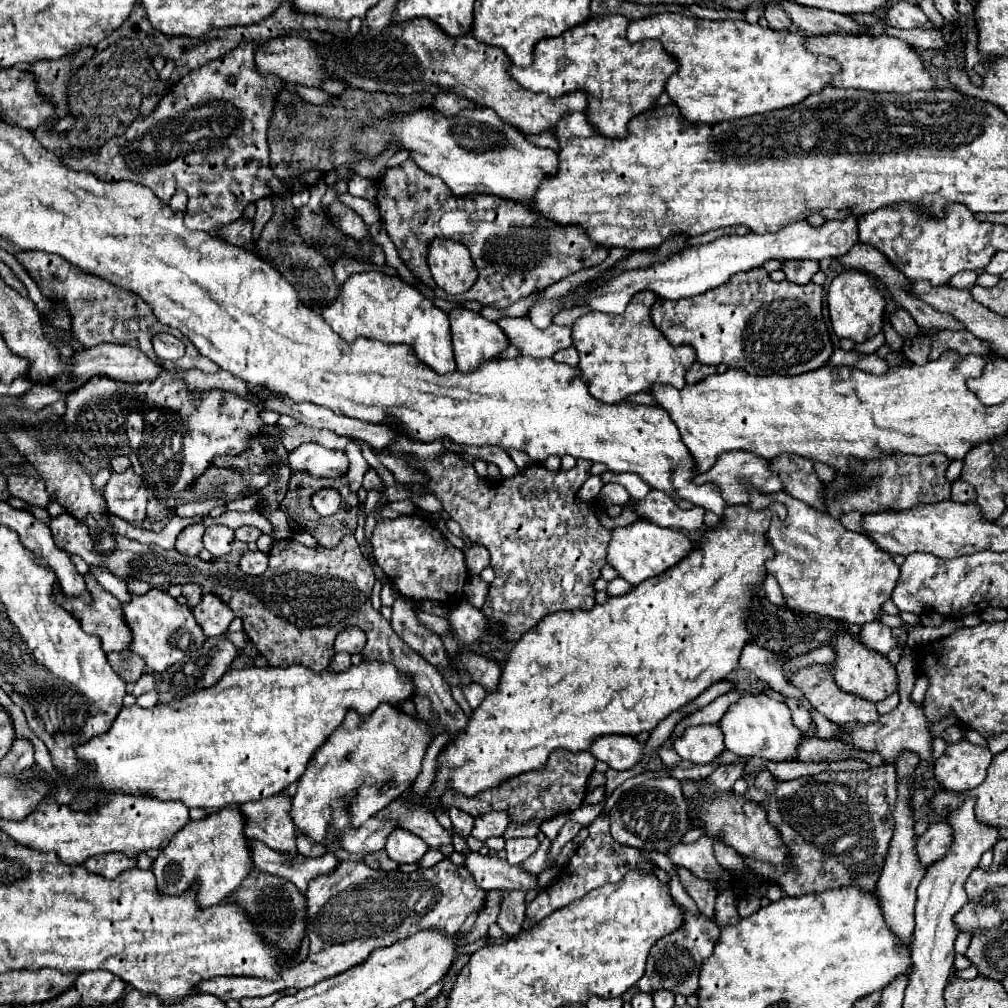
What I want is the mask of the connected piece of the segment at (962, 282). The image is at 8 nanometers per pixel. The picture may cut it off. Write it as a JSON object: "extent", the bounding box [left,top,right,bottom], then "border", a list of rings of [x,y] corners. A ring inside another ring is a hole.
{"extent":[948,272,978,288],"border":[[[960,272],[954,278],[950,278],[948,284],[954,288],[972,288],[976,284],[976,278],[978,278],[976,272]]]}

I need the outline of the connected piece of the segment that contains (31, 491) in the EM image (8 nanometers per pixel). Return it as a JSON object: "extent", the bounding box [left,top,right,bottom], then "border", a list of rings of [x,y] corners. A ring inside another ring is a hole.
{"extent":[8,474,50,508],"border":[[[10,474],[8,476],[8,492],[20,500],[24,500],[26,504],[36,504],[46,508],[50,498],[48,492],[44,488],[44,482],[40,478],[32,478],[32,476],[20,476],[20,474]]]}

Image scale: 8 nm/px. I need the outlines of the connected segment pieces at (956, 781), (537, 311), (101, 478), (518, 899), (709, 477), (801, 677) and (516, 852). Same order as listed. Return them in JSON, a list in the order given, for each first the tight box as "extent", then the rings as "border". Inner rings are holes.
[{"extent":[934,738,992,792],"border":[[[962,738],[956,744],[946,744],[946,752],[934,764],[934,774],[944,788],[964,792],[978,786],[986,778],[990,760],[992,752],[988,748]]]},{"extent":[528,298,562,328],"border":[[[556,298],[556,300],[544,300],[544,302],[540,302],[540,304],[534,304],[534,306],[530,308],[530,312],[528,312],[532,324],[534,324],[536,328],[548,328],[550,322],[552,322],[552,316],[560,310],[560,304],[562,304],[562,302],[558,302],[558,298]]]},{"extent":[93,466,111,495],"border":[[[104,466],[104,467],[99,468],[97,474],[93,478],[93,484],[96,488],[96,490],[98,490],[98,492],[100,492],[100,494],[102,494],[102,495],[103,495],[103,491],[104,491],[104,486],[106,485],[106,482],[110,478],[110,475],[111,475],[110,467]]]},{"extent":[498,890,526,936],"border":[[[514,890],[504,892],[504,906],[502,906],[498,924],[500,924],[500,928],[502,928],[508,936],[514,936],[514,934],[518,934],[518,932],[522,930],[524,908],[526,908],[524,896],[526,896],[526,894],[516,894]]]},{"extent":[696,450,784,504],"border":[[[744,450],[720,454],[716,466],[704,474],[698,474],[696,482],[714,482],[728,504],[746,504],[748,494],[742,494],[742,478],[760,488],[760,492],[784,490],[780,476],[768,466],[768,462],[770,460]]]},{"extent":[790,664,878,724],"border":[[[814,664],[814,666],[804,666],[796,672],[792,672],[790,676],[790,682],[800,688],[804,692],[804,696],[810,700],[810,704],[820,712],[824,714],[830,722],[834,724],[872,724],[872,722],[878,722],[878,712],[876,712],[876,704],[874,702],[868,702],[864,698],[858,698],[856,694],[850,694],[850,692],[844,692],[836,682],[834,682],[834,676],[832,676],[832,666],[830,664]]]},{"extent":[506,838,538,864],"border":[[[510,838],[506,840],[506,860],[510,864],[520,864],[538,848],[538,844],[538,838]]]}]

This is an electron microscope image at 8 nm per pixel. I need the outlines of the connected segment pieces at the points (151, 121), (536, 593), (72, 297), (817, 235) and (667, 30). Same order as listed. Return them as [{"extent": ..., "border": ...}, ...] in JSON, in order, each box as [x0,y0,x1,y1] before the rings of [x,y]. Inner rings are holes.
[{"extent":[62,42,322,232],"border":[[[242,42],[238,48],[230,50],[228,54],[212,60],[198,70],[188,72],[156,106],[156,110],[142,118],[138,116],[132,126],[116,138],[104,142],[96,152],[70,148],[70,154],[62,156],[62,162],[70,170],[86,170],[92,172],[96,178],[104,182],[120,182],[130,180],[142,186],[148,186],[160,200],[170,202],[176,190],[184,190],[188,194],[188,206],[184,212],[184,222],[190,230],[210,232],[224,222],[232,222],[242,216],[244,208],[250,202],[266,196],[278,196],[286,190],[302,192],[316,182],[322,180],[322,170],[306,170],[290,184],[280,180],[272,174],[268,164],[268,124],[272,120],[274,110],[274,96],[266,98],[264,88],[270,88],[272,94],[280,94],[282,80],[278,76],[266,76],[258,72],[256,66],[256,50],[260,48],[258,42]]]},{"extent":[382,450,612,640],"border":[[[382,450],[382,456],[396,456],[406,462],[410,468],[426,476],[424,488],[432,492],[440,502],[442,510],[462,526],[462,534],[472,542],[482,544],[490,552],[490,566],[494,568],[494,582],[490,584],[490,592],[482,610],[488,610],[492,618],[500,618],[508,626],[508,640],[518,640],[524,632],[536,626],[544,616],[554,614],[558,610],[592,610],[594,600],[594,580],[600,578],[602,566],[606,566],[608,544],[612,540],[612,530],[600,524],[596,508],[592,502],[578,500],[576,492],[582,482],[574,482],[576,474],[584,474],[582,480],[588,478],[594,462],[576,460],[576,466],[570,470],[548,470],[540,462],[530,462],[526,468],[518,470],[512,478],[502,478],[500,482],[492,482],[480,478],[472,464],[460,458],[458,452],[444,450],[434,460],[422,460],[414,454],[394,454],[390,450]]]},{"extent":[16,252,218,374],"border":[[[18,252],[16,260],[26,268],[26,272],[32,276],[32,280],[38,284],[40,292],[46,298],[52,298],[60,304],[64,304],[68,308],[68,312],[72,314],[72,332],[74,336],[86,346],[92,348],[96,344],[102,342],[112,342],[112,344],[126,344],[126,346],[134,346],[140,348],[150,360],[166,366],[168,370],[174,368],[182,368],[182,370],[190,370],[190,368],[198,368],[206,374],[214,374],[218,372],[218,366],[204,358],[194,346],[192,342],[186,340],[186,354],[180,360],[162,360],[154,354],[152,348],[152,336],[156,332],[170,332],[168,326],[156,322],[156,318],[150,314],[148,304],[142,298],[136,298],[134,294],[128,294],[120,288],[114,288],[112,284],[84,274],[80,270],[76,270],[72,264],[64,262],[64,258],[58,258],[56,254],[48,254],[48,252]]]},{"extent":[586,214,858,312],"border":[[[848,214],[844,220],[826,220],[822,226],[812,226],[808,220],[800,220],[796,224],[786,226],[776,234],[756,234],[750,232],[746,236],[720,236],[714,242],[698,244],[688,248],[682,254],[672,256],[668,262],[660,262],[656,266],[644,270],[632,270],[632,274],[620,274],[616,282],[608,282],[608,286],[598,286],[586,306],[596,312],[622,312],[630,298],[636,292],[650,290],[664,300],[678,300],[696,294],[704,294],[720,284],[726,284],[730,276],[738,272],[748,272],[760,268],[768,260],[822,260],[822,258],[838,258],[844,256],[858,242],[858,216]]]},{"extent":[626,14,840,124],"border":[[[656,14],[654,18],[630,22],[626,36],[632,42],[650,38],[660,40],[662,46],[678,60],[680,68],[668,78],[666,92],[680,106],[682,114],[696,124],[718,124],[794,106],[806,100],[810,94],[822,92],[826,86],[830,86],[834,74],[840,72],[840,64],[834,58],[808,52],[808,36],[788,30],[774,32],[770,28],[762,28],[760,24],[746,24],[740,20],[702,20],[686,18],[682,14]]]}]

